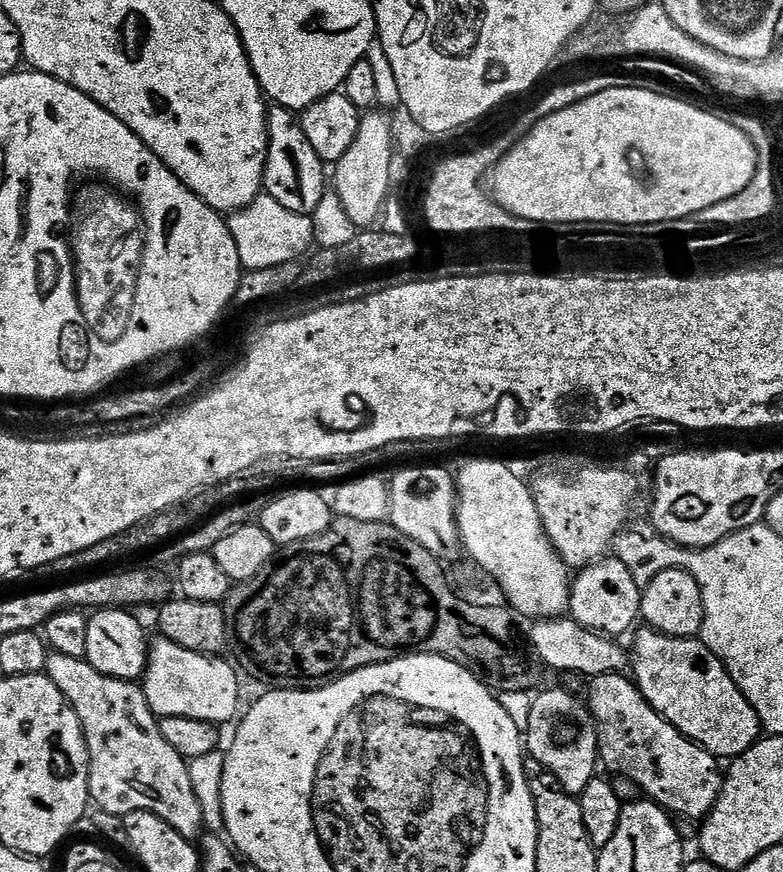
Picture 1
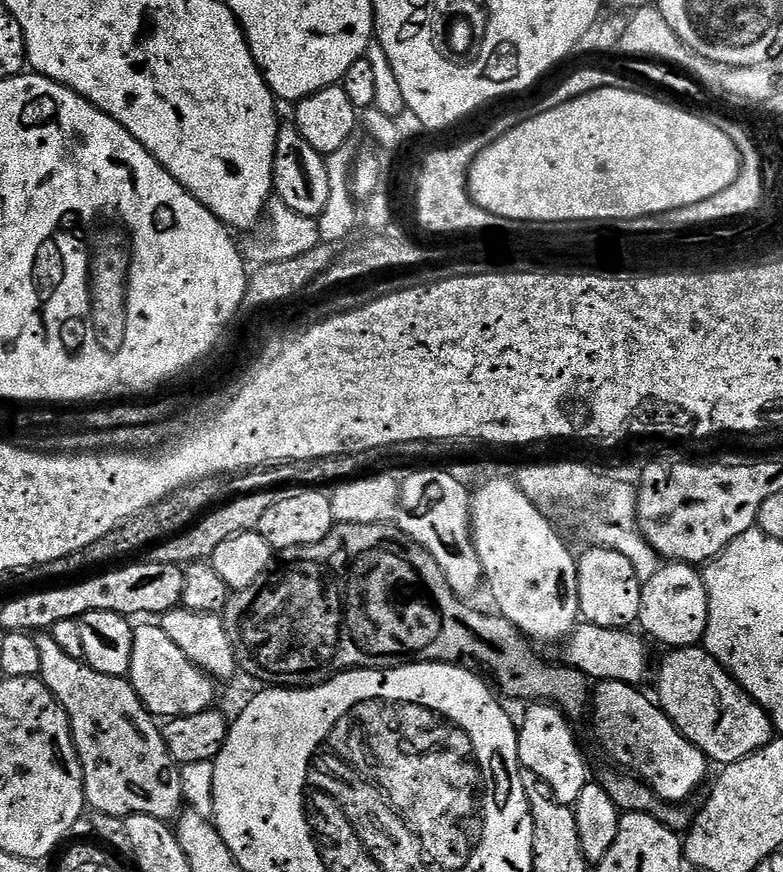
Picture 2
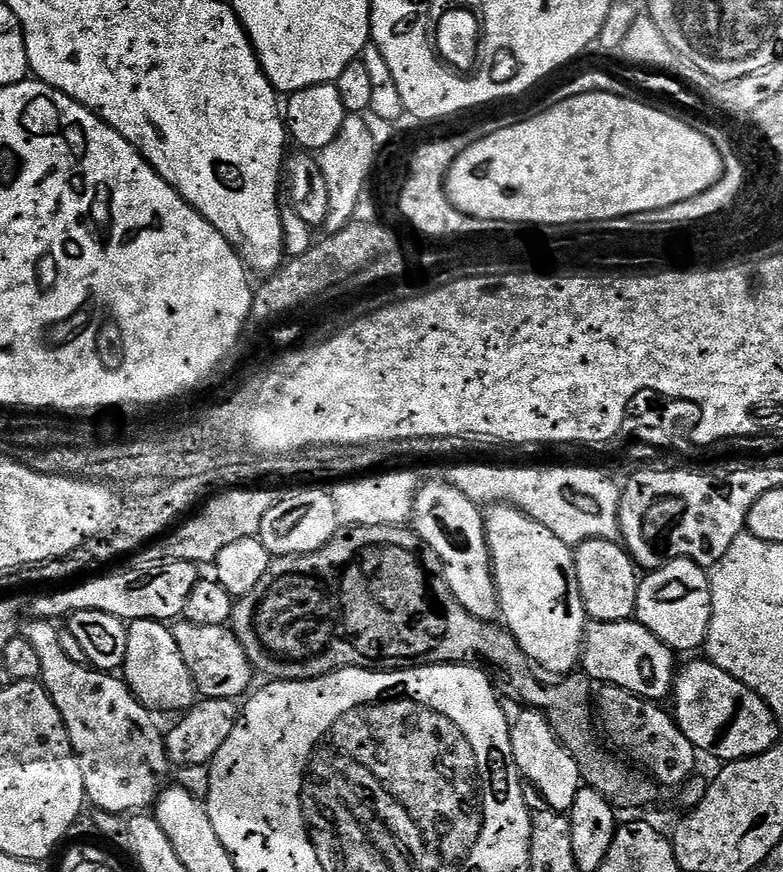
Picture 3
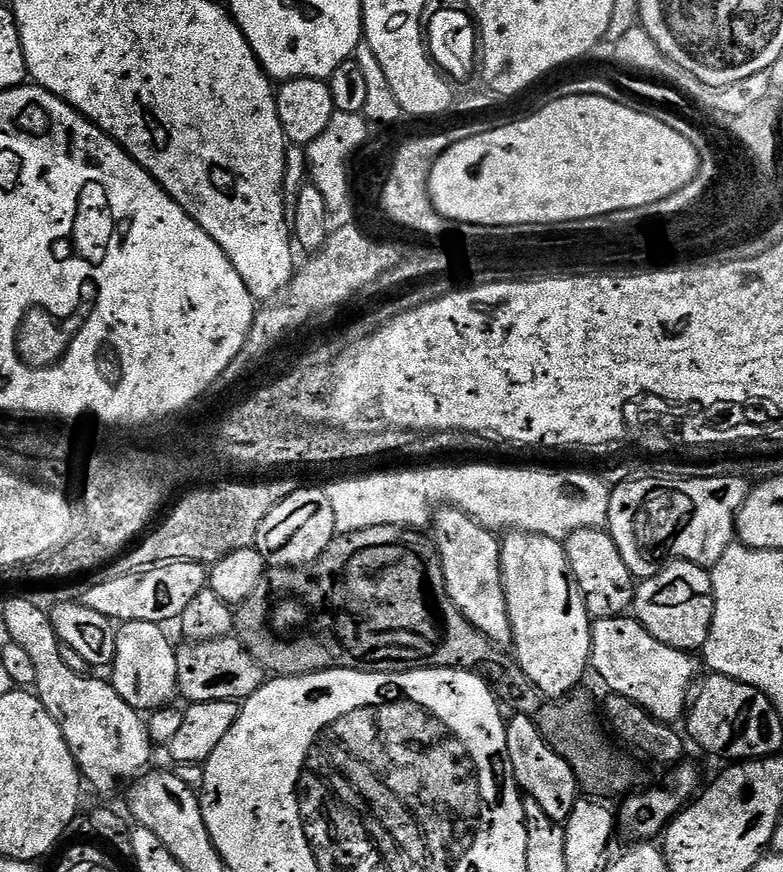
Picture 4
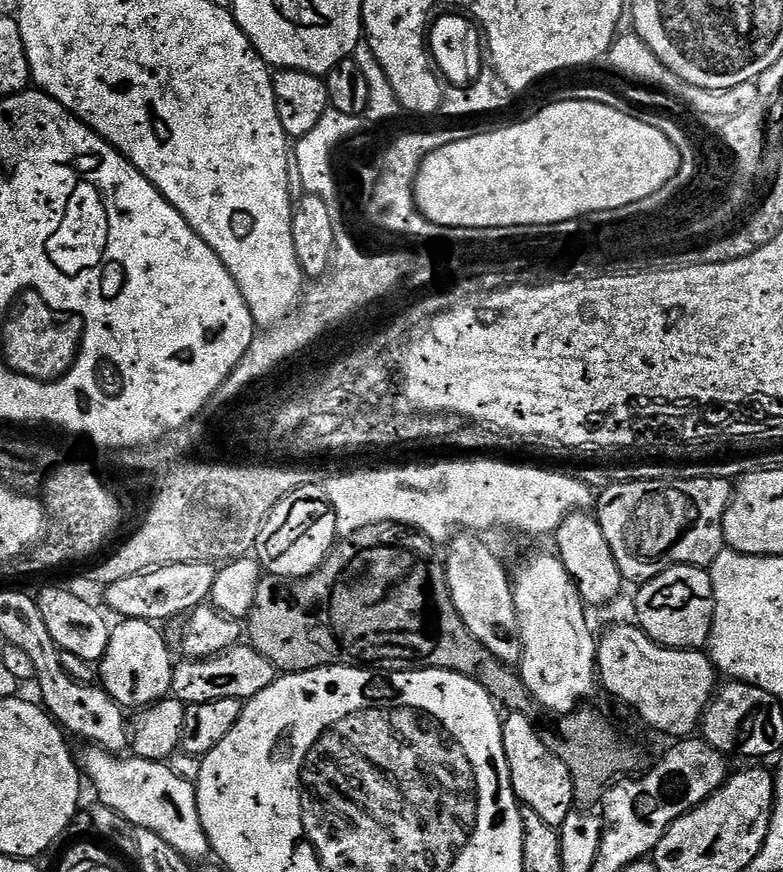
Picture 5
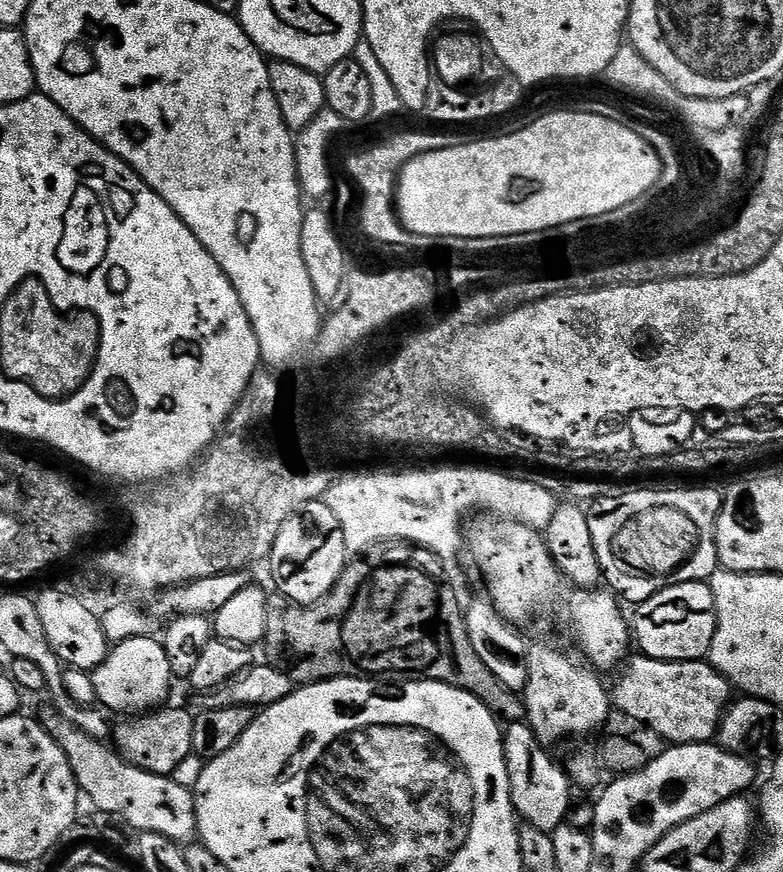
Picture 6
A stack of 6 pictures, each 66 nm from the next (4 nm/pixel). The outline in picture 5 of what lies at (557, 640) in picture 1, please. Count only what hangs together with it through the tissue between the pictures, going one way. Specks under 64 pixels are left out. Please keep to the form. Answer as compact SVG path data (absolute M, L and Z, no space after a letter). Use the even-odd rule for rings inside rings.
M635 623L616 624L598 640L598 680L610 695L640 715L644 724L672 738L688 738L701 727L704 711L718 691L718 673L704 650L666 648L651 640Z

